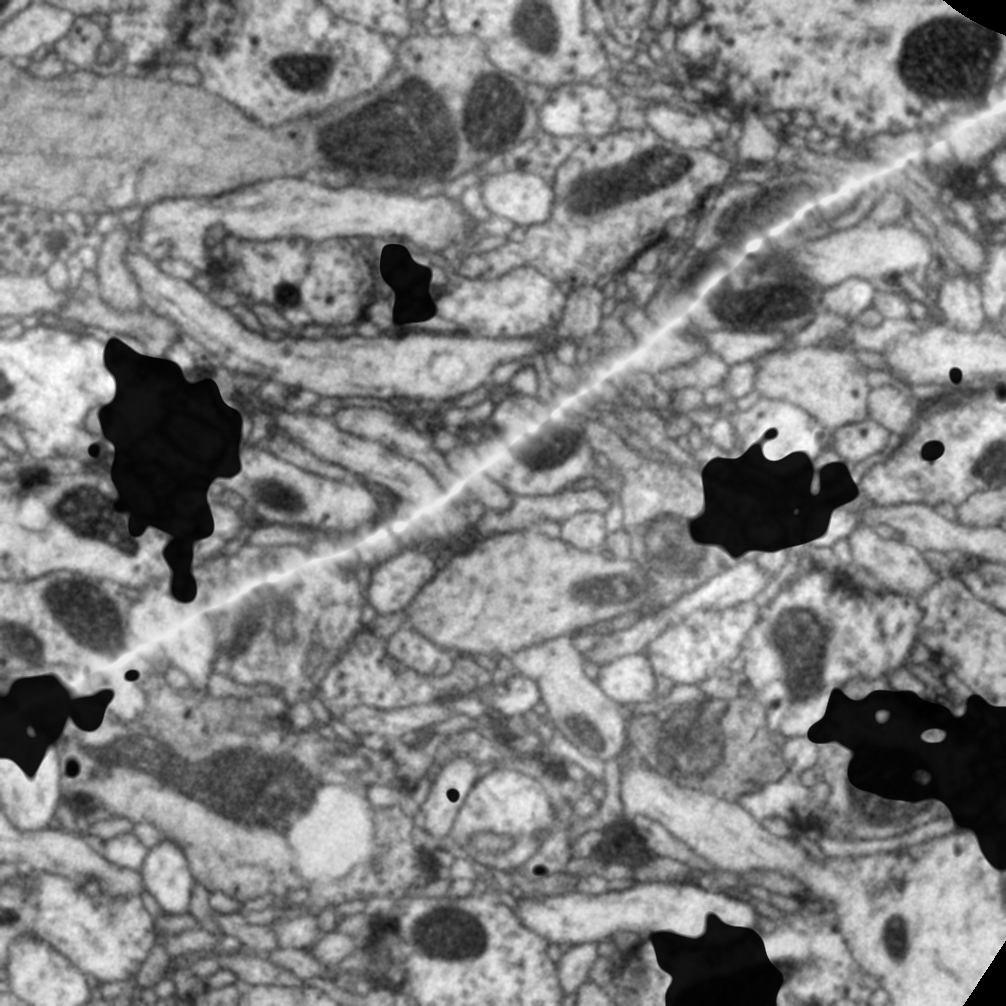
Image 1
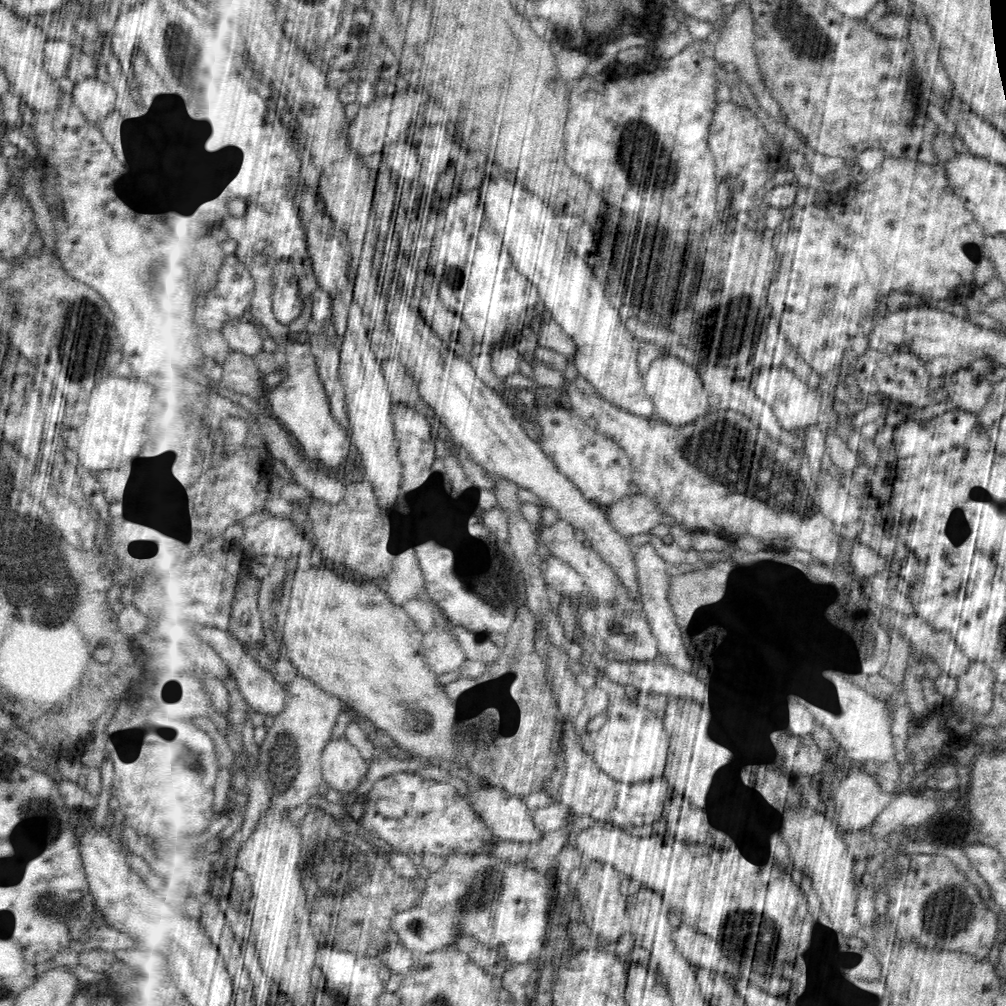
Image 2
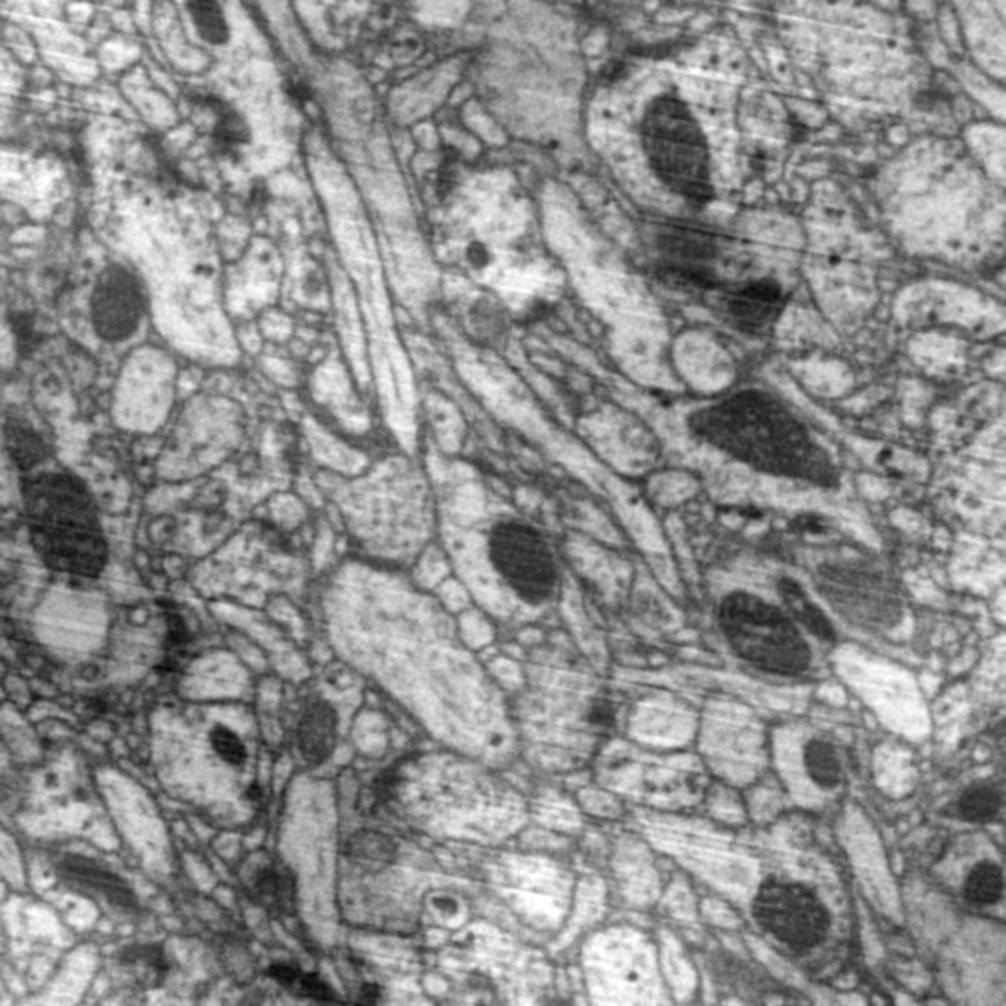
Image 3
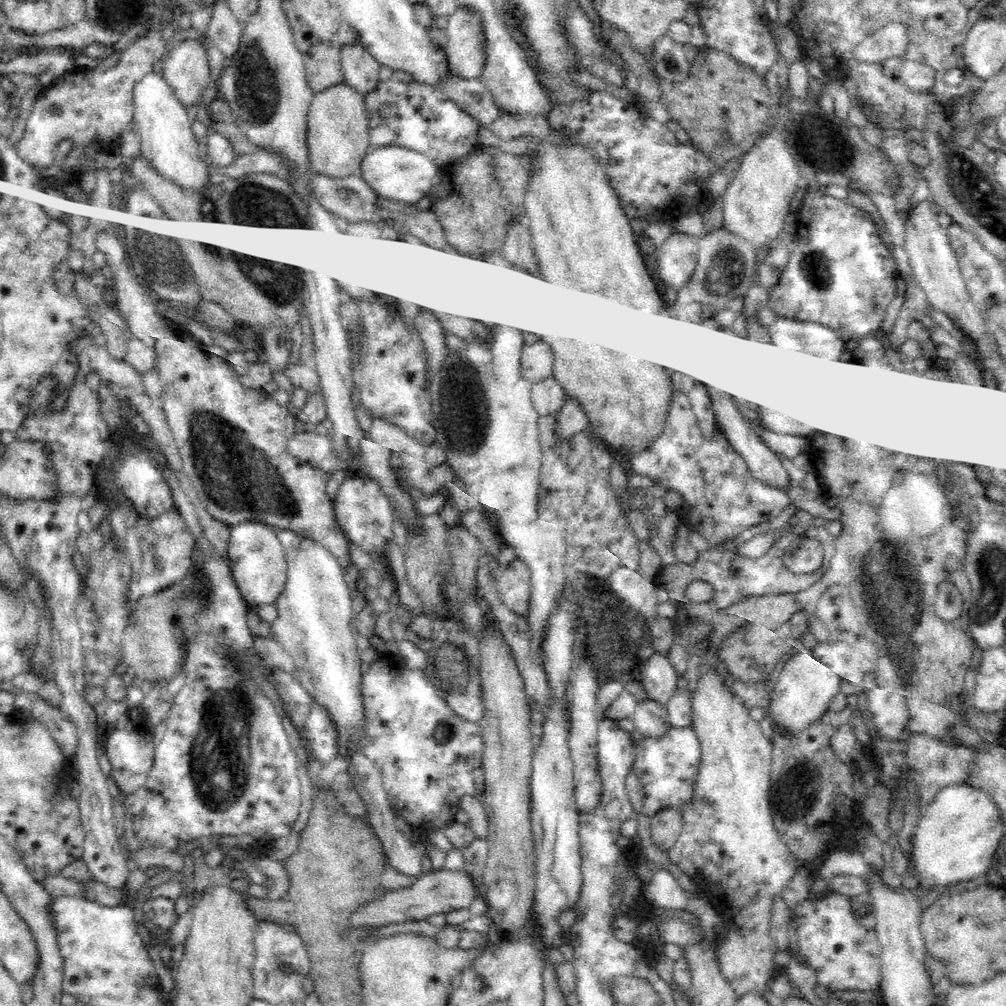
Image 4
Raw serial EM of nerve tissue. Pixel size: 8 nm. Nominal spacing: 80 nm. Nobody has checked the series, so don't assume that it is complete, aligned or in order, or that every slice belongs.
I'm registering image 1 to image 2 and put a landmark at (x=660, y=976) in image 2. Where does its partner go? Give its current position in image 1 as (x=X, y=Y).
(x=977, y=557)

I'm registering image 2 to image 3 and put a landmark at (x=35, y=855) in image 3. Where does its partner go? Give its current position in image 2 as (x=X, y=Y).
(x=0, y=894)

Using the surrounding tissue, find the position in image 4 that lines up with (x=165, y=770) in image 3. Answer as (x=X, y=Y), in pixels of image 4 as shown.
(x=886, y=276)

